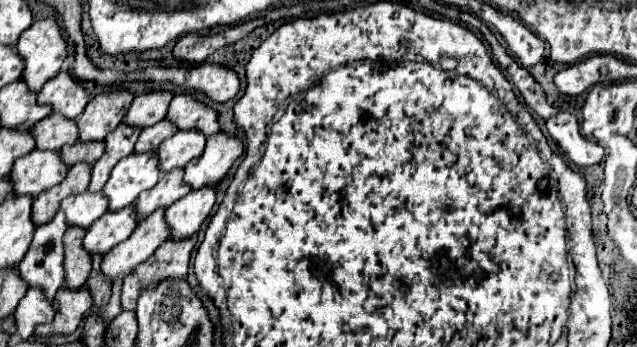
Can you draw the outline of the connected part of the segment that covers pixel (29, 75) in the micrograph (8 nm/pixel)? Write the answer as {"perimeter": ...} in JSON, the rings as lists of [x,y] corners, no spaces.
{"perimeter":[[[54,18],[34,20],[32,26],[22,32],[16,48],[26,62],[22,78],[34,92],[40,92],[44,82],[60,72],[68,54],[66,40]]]}

